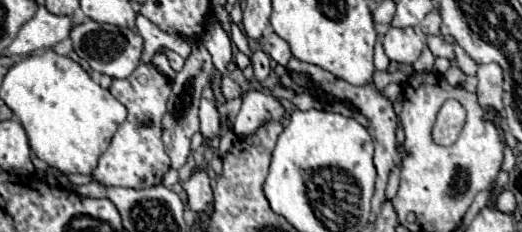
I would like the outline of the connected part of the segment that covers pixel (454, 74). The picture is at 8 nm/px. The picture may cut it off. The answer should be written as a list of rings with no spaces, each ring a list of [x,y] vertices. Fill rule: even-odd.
[[[451,66],[443,76],[445,76],[447,82],[453,84],[453,86],[463,86],[463,82],[465,82],[465,74],[463,74],[457,66]]]

